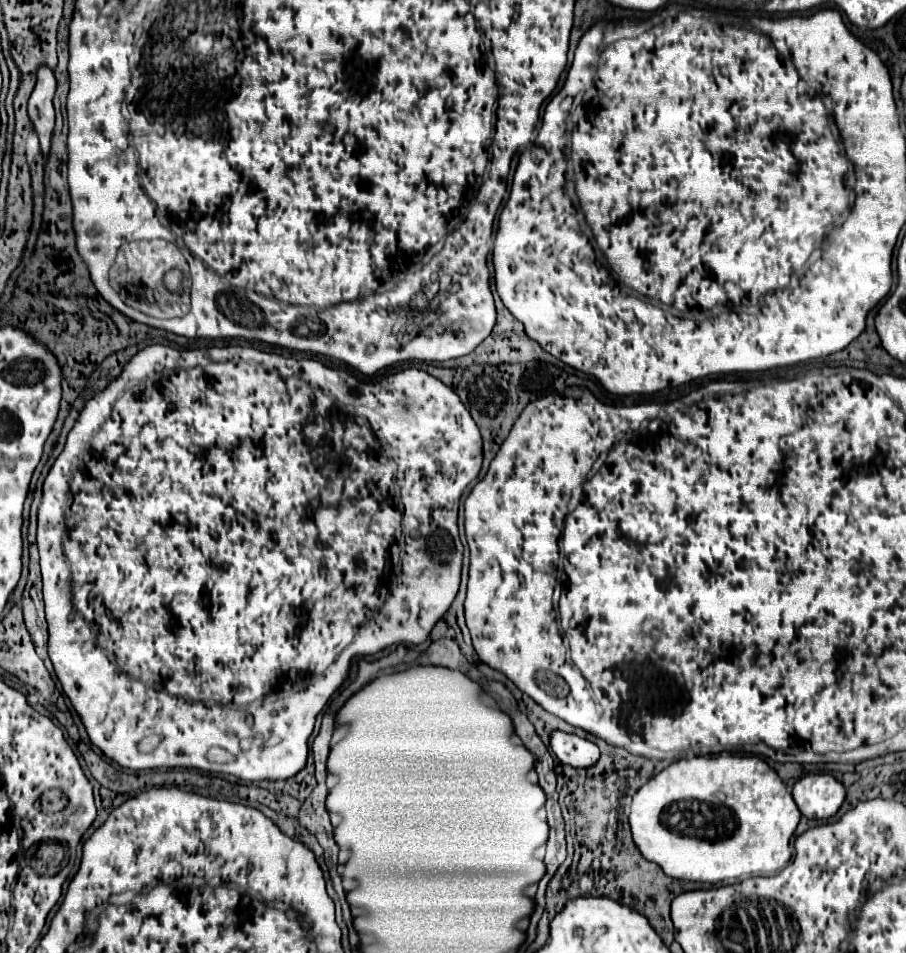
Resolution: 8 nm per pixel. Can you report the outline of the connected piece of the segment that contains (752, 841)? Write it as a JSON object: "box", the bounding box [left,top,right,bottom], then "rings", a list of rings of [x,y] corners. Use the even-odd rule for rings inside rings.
{"box":[630,754,800,884],"rings":[[[718,754],[718,756],[694,756],[694,758],[682,758],[674,764],[670,764],[668,768],[664,768],[660,774],[656,774],[654,778],[650,778],[648,784],[644,784],[632,798],[632,806],[630,806],[630,826],[632,826],[632,838],[636,842],[636,846],[640,848],[642,856],[650,862],[656,862],[666,876],[672,878],[680,878],[680,880],[694,880],[694,882],[706,882],[706,884],[732,884],[732,882],[740,882],[746,876],[774,876],[780,870],[786,868],[790,856],[792,856],[792,848],[790,848],[790,838],[796,832],[796,826],[800,822],[800,810],[796,808],[796,804],[792,802],[792,794],[786,790],[784,782],[780,780],[780,776],[776,774],[776,770],[772,770],[760,756],[734,756],[734,754]]]}

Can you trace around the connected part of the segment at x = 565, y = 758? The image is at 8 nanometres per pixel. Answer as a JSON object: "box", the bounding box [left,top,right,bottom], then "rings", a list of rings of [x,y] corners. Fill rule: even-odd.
{"box":[550,730,600,768],"rings":[[[560,730],[550,732],[550,748],[562,764],[570,764],[574,768],[588,768],[600,758],[600,750],[594,742]]]}

